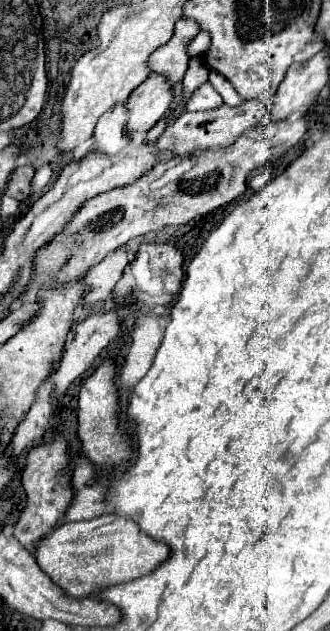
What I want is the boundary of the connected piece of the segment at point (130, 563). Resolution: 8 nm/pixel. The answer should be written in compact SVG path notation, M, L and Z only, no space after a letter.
M114 514L56 526L38 540L32 552L40 570L48 574L50 580L70 598L86 598L100 588L144 576L166 560L166 554L166 544L158 544L150 536L142 534L132 520Z

